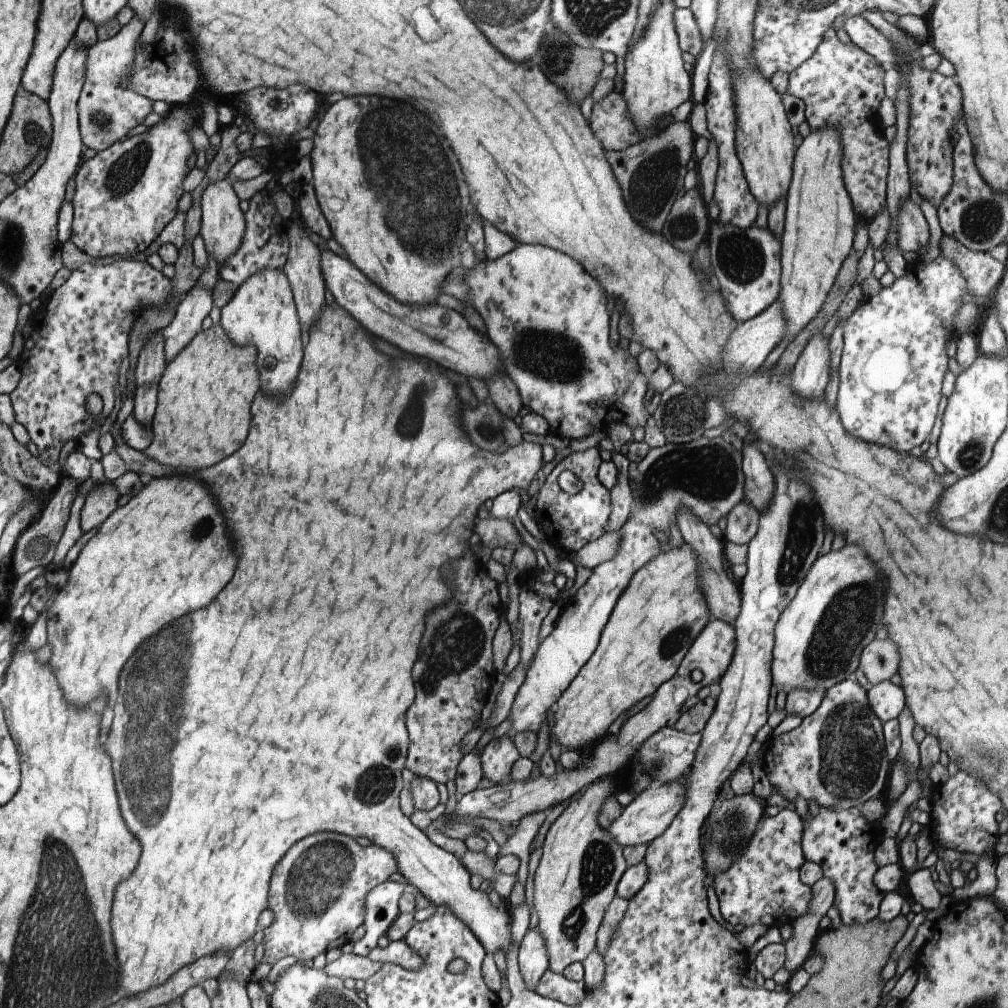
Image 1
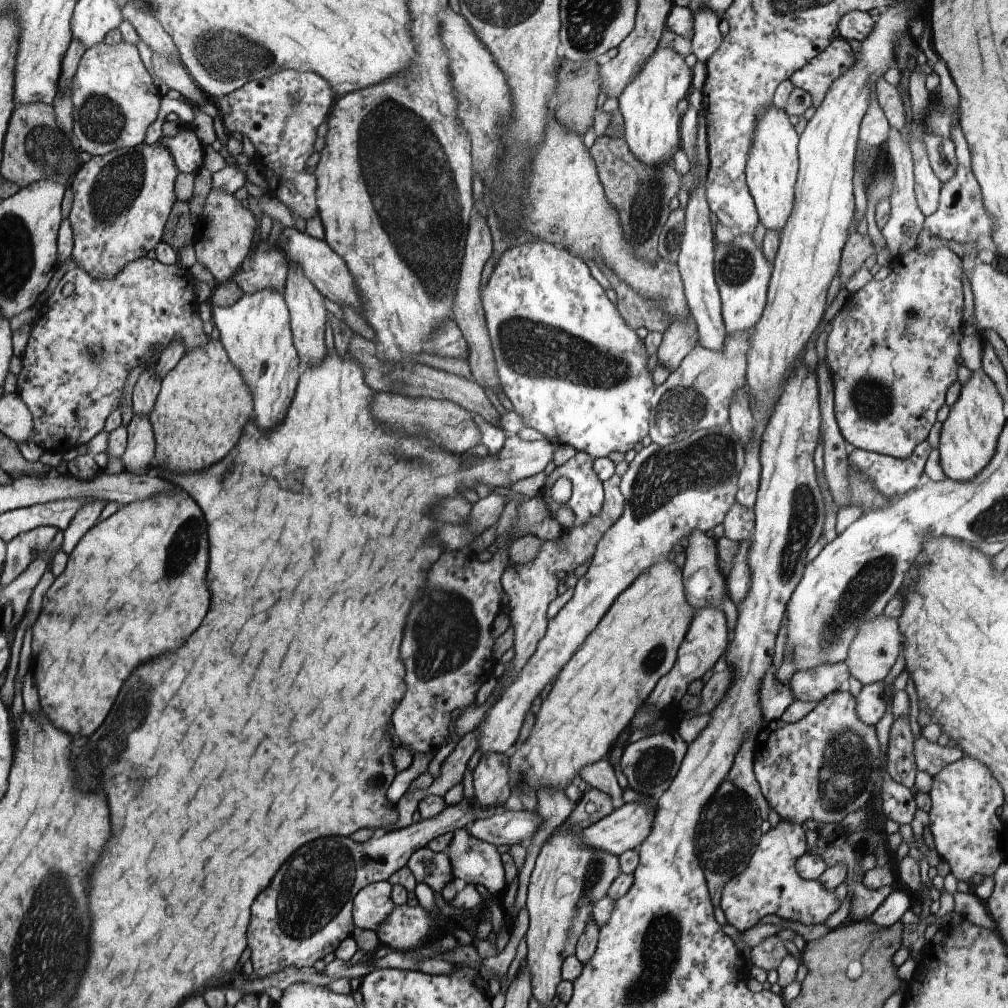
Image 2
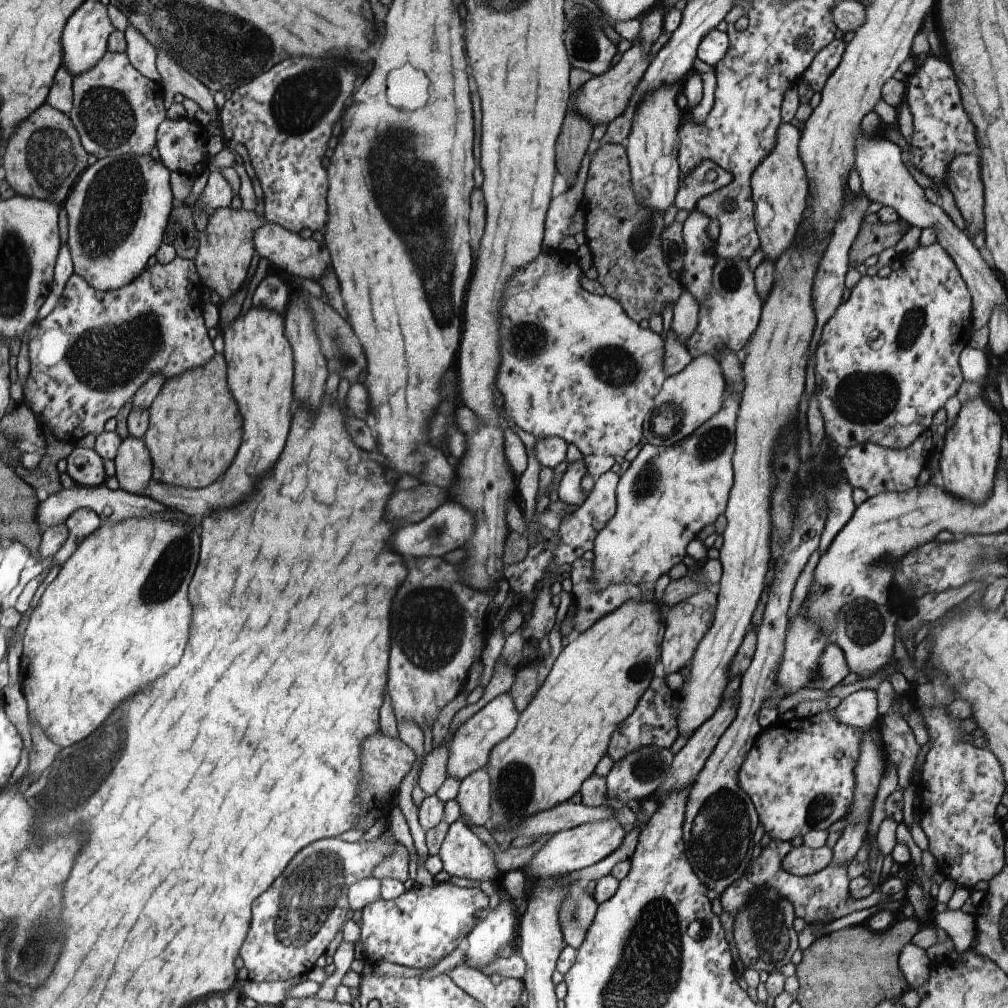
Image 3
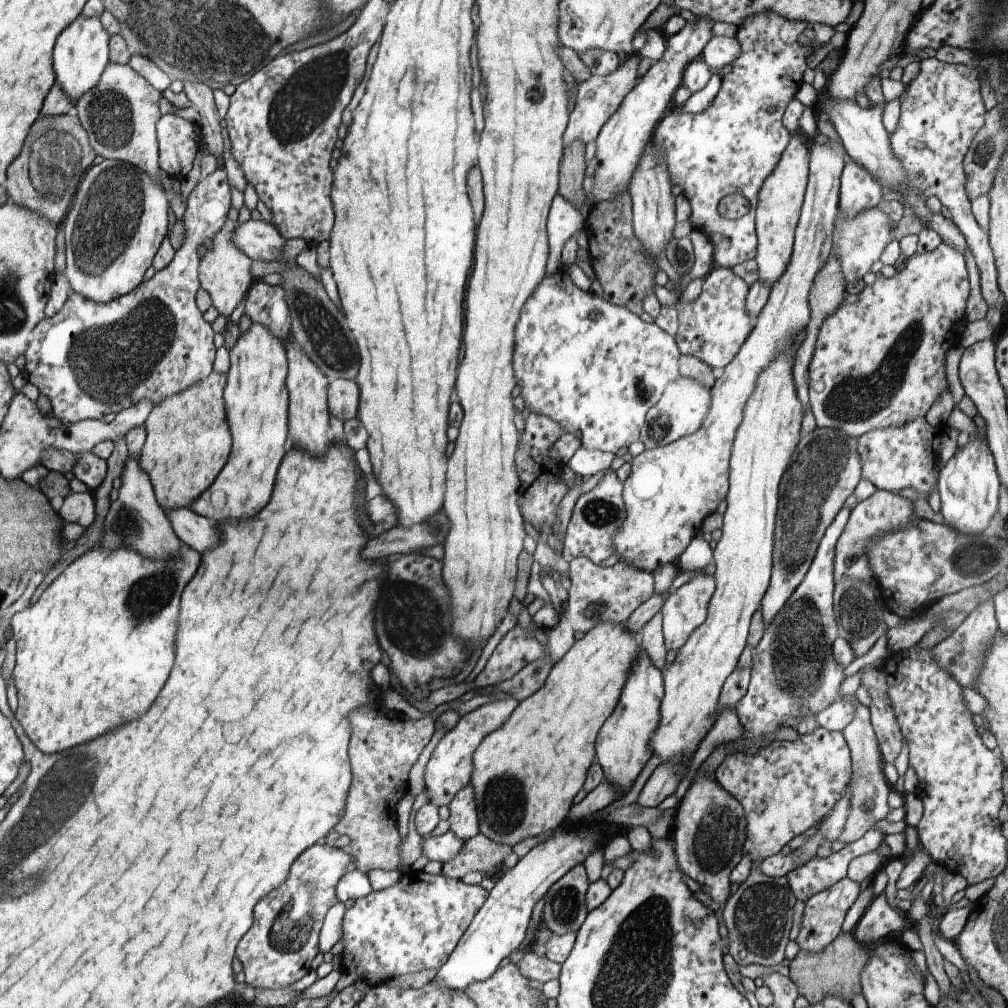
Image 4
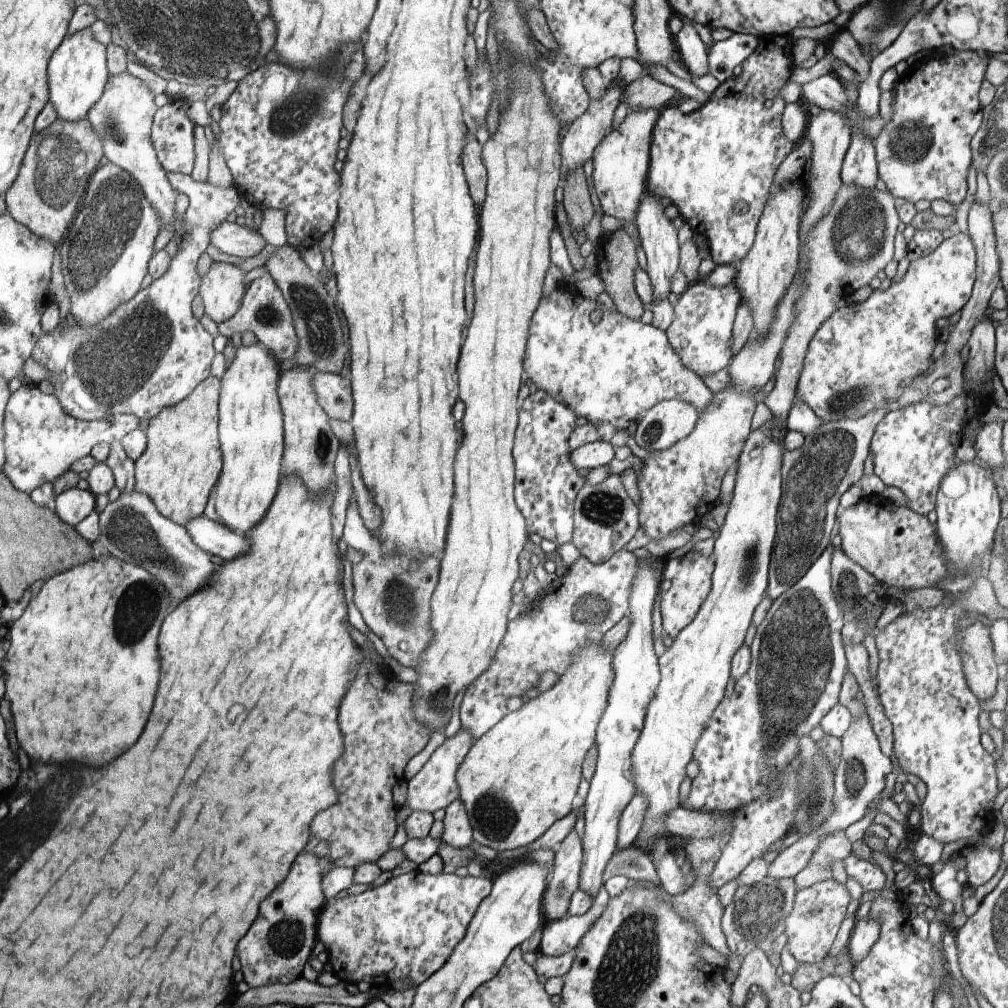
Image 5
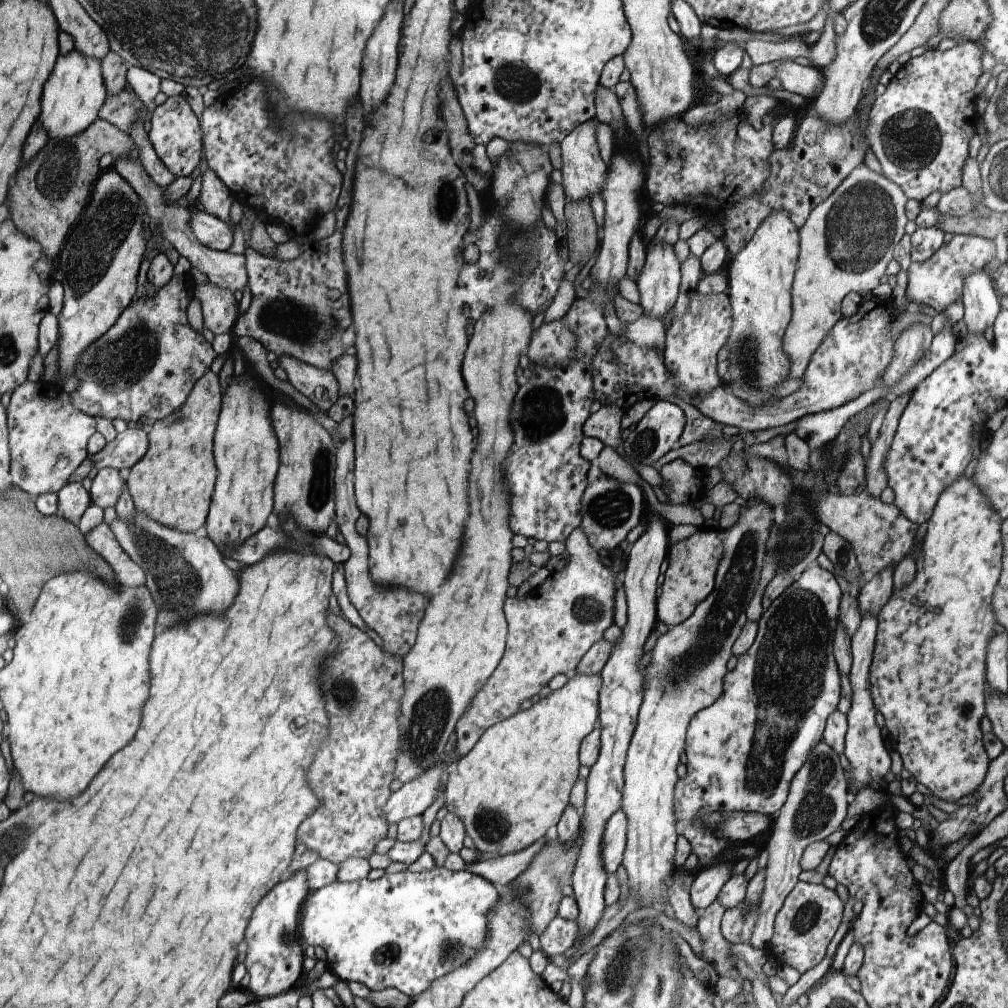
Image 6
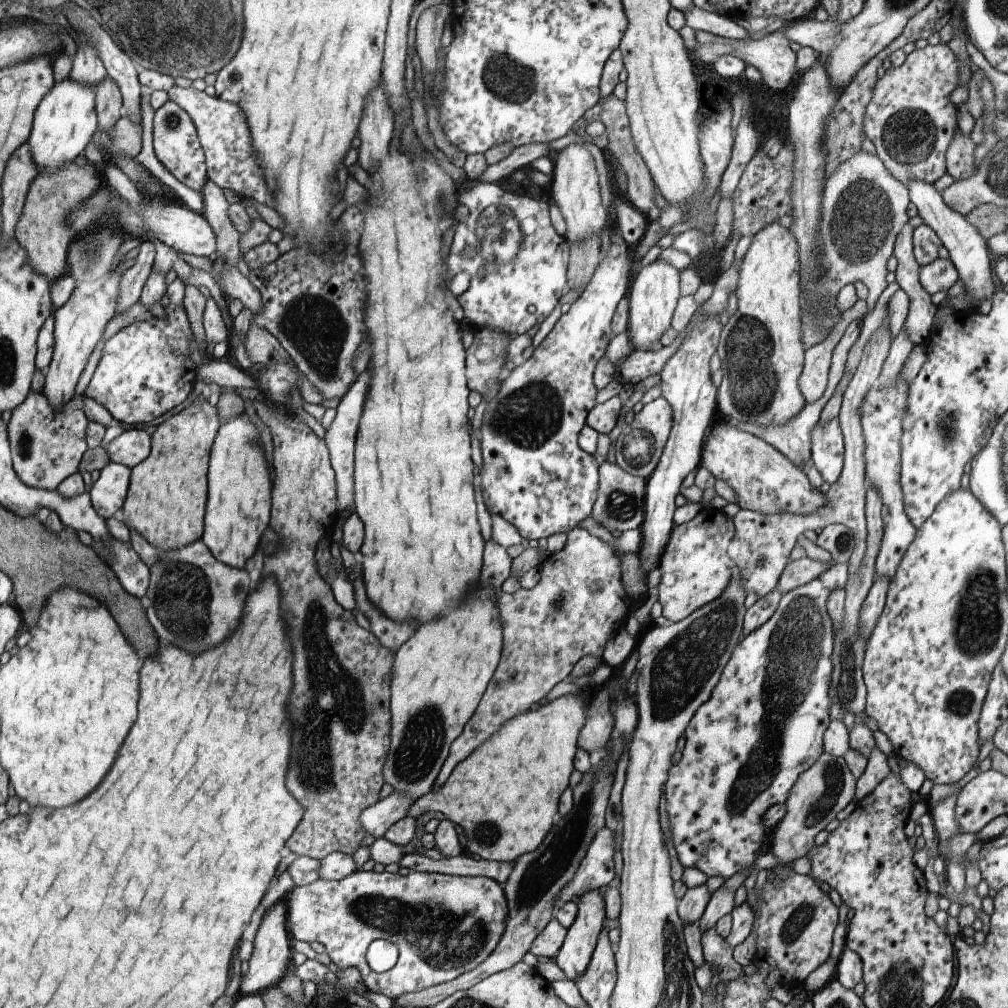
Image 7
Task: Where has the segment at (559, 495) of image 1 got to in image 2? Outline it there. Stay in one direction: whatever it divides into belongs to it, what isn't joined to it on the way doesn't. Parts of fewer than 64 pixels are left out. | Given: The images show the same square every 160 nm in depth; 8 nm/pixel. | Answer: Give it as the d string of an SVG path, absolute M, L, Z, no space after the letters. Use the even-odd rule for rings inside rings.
M586 451L577 453L547 476L545 483L548 485L538 494L549 506L552 517L563 506L569 508L576 516L574 527L583 527L594 518L603 507L605 492L603 481L598 478L593 469L594 457ZM560 477L566 477L573 484L573 493L566 504L558 504L553 499L551 488Z

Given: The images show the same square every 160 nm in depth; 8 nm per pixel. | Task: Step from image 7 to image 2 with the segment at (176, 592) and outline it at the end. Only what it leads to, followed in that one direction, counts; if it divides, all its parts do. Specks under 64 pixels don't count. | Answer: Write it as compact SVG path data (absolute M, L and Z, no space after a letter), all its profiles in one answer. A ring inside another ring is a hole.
M134 414L128 426L128 446L122 458L126 471L146 473L156 457L156 434L149 415Z

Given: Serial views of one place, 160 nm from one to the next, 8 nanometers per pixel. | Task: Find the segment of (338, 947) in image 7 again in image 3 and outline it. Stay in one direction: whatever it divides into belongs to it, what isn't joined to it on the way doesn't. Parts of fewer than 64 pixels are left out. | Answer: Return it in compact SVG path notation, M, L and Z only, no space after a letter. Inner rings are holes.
M434 882L433 886L415 884L408 892L398 895L398 898L380 898L362 909L360 938L366 946L366 960L373 959L374 964L384 961L414 968L424 968L432 962L438 962L448 956L476 926L476 912L488 909L488 903L489 897L480 888L461 888L449 882Z

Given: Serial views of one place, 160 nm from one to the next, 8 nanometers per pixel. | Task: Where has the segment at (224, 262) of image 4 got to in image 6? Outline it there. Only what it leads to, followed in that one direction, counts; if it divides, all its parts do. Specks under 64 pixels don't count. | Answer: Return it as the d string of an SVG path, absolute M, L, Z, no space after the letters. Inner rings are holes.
M212 283L198 285L196 299L200 301L205 327L218 334L232 334L239 316L239 308L234 294Z

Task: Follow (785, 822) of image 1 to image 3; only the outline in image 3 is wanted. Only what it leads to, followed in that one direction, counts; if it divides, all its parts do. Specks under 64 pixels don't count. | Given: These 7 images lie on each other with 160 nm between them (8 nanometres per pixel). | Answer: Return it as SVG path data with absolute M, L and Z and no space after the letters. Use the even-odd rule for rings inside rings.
M773 838L762 849L760 855L751 862L751 865L730 886L724 889L724 892L719 897L723 910L728 912L730 916L735 917L739 910L741 911L745 908L745 903L751 898L753 893L761 889L774 889L780 893L783 899L792 903L796 917L802 918L808 926L812 926L821 921L824 921L823 924L826 925L826 921L831 922L846 916L846 914L850 914L850 912L867 909L879 902L896 898L890 898L878 890L866 897L854 898L850 894L849 880L846 875L848 865L836 865L831 862L826 868L823 868L816 874L803 877L793 875L790 871L783 869L782 864L783 858L790 854L791 849L791 841Z

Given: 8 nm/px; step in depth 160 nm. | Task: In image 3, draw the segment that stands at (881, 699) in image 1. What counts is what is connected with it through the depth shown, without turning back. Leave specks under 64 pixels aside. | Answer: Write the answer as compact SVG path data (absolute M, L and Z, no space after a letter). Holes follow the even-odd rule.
M860 689L849 695L835 709L835 717L840 722L863 731L872 728L881 717L876 691Z

